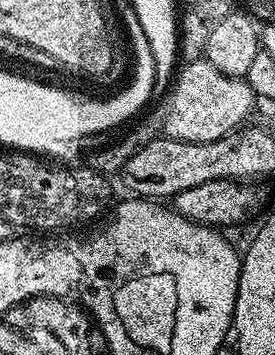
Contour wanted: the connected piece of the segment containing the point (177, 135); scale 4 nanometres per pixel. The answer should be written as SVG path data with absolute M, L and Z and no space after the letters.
M186 62L180 67L168 95L169 111L163 131L164 137L176 141L217 141L237 130L253 110L255 99L244 78L232 78L210 62Z

